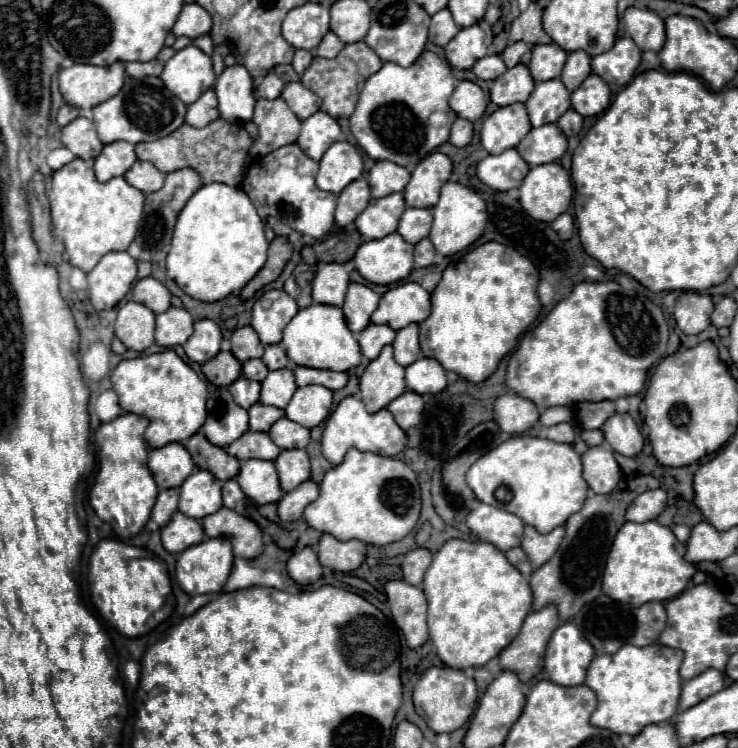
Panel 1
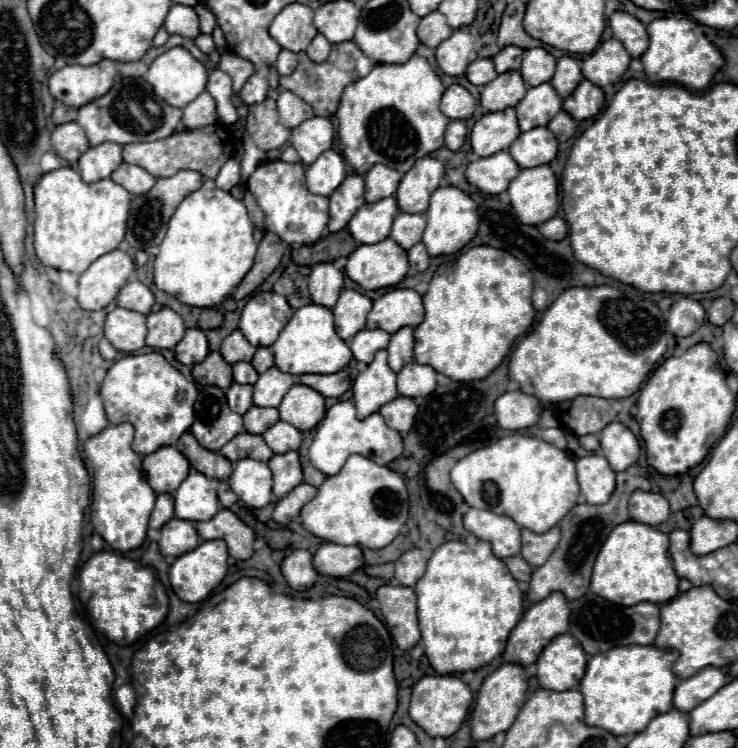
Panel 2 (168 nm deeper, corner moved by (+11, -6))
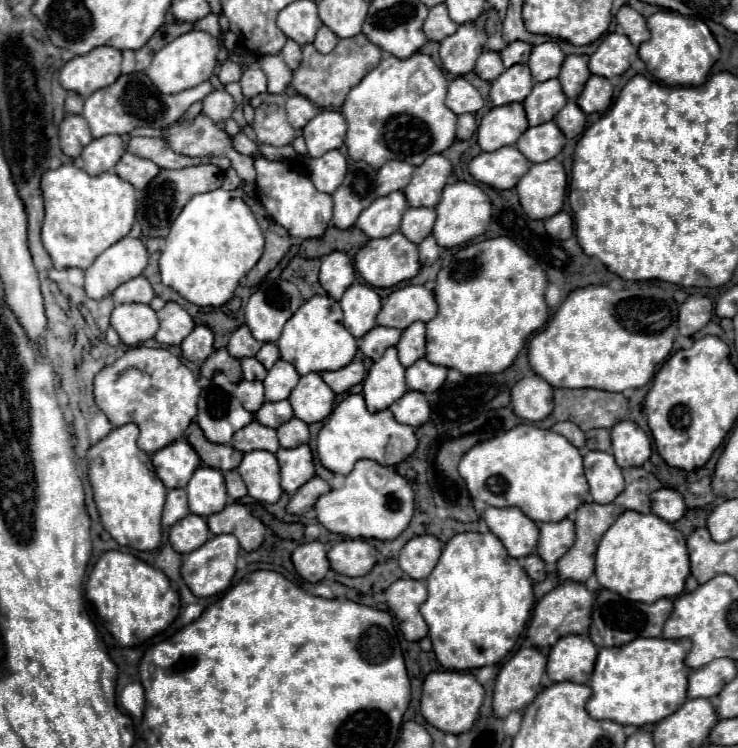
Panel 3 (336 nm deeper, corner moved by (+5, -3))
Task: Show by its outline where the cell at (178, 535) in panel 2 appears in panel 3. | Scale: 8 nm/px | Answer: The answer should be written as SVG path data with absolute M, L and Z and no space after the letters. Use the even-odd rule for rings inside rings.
M194 513L186 515L170 529L170 545L182 555L202 547L208 539L210 539L210 529L206 525L206 519Z

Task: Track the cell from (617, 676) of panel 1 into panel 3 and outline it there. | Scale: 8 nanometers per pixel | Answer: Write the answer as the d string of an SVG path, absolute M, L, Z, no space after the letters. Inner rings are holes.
M638 637L614 649L600 649L594 675L590 679L592 697L586 705L594 719L610 719L620 725L652 725L674 713L686 701L688 667L684 659L690 639L648 639Z

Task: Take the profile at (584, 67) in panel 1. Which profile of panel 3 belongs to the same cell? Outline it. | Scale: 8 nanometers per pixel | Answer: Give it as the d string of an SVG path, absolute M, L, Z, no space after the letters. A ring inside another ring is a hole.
M568 55L564 65L562 65L562 71L558 75L558 81L562 83L562 89L566 93L568 99L576 99L582 89L584 89L584 83L590 79L590 69L588 69L588 63L584 57L580 55Z

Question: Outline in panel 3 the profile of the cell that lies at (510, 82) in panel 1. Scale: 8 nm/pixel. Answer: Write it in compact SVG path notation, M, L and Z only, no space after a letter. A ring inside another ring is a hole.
M512 65L496 81L492 81L490 99L494 105L508 105L514 101L524 101L534 87L528 65Z

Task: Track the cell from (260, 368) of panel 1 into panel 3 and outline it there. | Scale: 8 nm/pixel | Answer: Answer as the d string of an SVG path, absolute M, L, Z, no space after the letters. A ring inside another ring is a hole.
M254 357L242 359L242 371L244 371L244 379L246 381L254 381L254 379L260 379L262 381L266 377L264 365L258 359L254 359Z

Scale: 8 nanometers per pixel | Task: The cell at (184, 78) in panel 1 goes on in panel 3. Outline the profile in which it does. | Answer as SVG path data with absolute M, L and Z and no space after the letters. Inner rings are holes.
M192 29L190 33L184 33L182 37L176 37L172 43L168 43L166 47L162 47L154 57L152 63L146 69L146 75L150 77L150 81L154 81L154 87L160 93L180 93L184 89L196 87L202 81L210 79L210 75L216 69L216 57L220 51L220 43L214 35L206 33L206 31L196 31Z

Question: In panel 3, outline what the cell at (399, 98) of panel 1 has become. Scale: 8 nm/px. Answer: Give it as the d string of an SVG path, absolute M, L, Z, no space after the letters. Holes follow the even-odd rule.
M414 53L408 59L384 55L380 65L350 89L342 105L348 121L348 155L354 161L366 161L374 169L380 169L392 159L422 165L426 157L446 151L454 143L458 119L444 103L446 89L448 81L430 55Z

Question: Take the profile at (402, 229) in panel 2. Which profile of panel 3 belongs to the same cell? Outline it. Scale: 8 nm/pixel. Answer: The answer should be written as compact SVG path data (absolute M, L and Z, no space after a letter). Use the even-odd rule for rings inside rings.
M418 207L418 209L406 209L400 225L400 233L408 237L412 243L422 243L434 227L434 209L430 207Z

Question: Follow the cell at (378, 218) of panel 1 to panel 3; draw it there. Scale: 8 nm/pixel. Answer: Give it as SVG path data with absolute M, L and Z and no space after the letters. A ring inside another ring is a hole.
M394 191L386 197L378 197L368 209L364 209L356 221L370 239L388 237L400 229L402 213L408 209L408 201L402 191Z

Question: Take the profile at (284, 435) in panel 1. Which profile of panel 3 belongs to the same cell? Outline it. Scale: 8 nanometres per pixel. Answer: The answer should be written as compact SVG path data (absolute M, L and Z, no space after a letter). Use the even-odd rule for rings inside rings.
M296 417L280 425L276 431L278 431L278 441L282 447L298 447L302 443L308 443L308 437L310 437L308 425Z

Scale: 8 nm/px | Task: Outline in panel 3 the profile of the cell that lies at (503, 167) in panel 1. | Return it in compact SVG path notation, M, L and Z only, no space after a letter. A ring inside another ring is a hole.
M514 145L500 147L492 153L480 153L470 161L470 175L496 189L512 189L530 169L530 161L518 153Z

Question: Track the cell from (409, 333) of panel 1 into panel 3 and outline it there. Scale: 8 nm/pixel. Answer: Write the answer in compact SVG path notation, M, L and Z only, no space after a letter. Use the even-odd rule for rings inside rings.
M416 321L414 325L410 325L402 331L400 343L396 347L398 347L398 359L404 367L410 367L414 361L418 361L426 355L424 337L426 337L426 323L422 323L422 321Z

